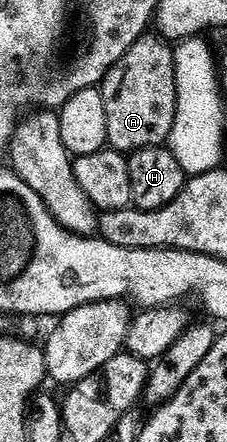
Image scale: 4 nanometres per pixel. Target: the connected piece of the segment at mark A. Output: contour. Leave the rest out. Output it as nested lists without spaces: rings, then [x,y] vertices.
[[[147,32],[128,48],[124,57],[114,65],[100,83],[104,100],[104,116],[108,116],[109,149],[121,152],[147,150],[153,146],[165,147],[170,140],[176,114],[176,68],[174,67],[175,47],[154,32]]]

